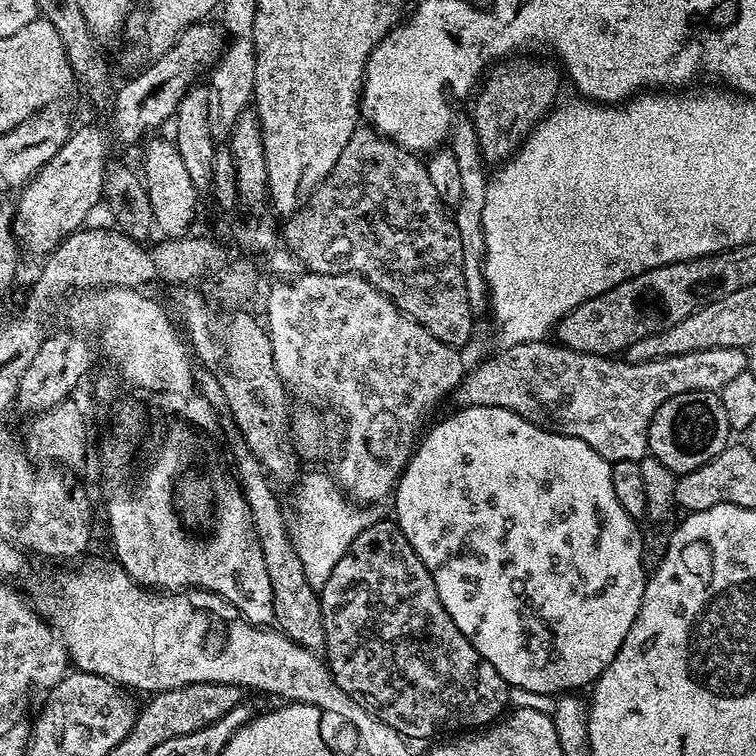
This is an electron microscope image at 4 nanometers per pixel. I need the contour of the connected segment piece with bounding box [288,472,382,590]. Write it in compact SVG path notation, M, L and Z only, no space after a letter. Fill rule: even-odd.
M312 472L305 478L302 494L294 506L295 513L288 522L288 533L312 588L323 588L354 538L382 518L380 510L376 506L353 504L329 473Z

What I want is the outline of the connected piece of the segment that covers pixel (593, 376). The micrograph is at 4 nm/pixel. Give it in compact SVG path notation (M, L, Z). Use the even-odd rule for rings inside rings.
M535 340L529 344L519 344L513 348L505 348L497 351L496 360L485 359L483 362L477 363L476 368L467 373L464 379L460 381L454 393L454 400L460 408L505 408L511 412L517 412L526 422L530 422L534 426L544 428L548 432L557 432L563 436L570 438L578 438L582 442L586 442L586 446L590 446L598 453L603 460L643 460L648 452L648 427L654 418L654 414L658 410L658 406L662 406L662 402L666 402L670 398L674 398L674 394L686 394L687 392L719 392L722 386L726 386L726 382L731 382L738 374L742 374L748 367L748 352L743 348L711 348L710 350L694 350L690 354L678 354L677 356L663 356L657 360L647 360L646 362L638 362L637 364L628 363L624 358L613 358L612 356L596 356L593 352L575 352L564 347L563 344L555 342L545 342L544 340Z

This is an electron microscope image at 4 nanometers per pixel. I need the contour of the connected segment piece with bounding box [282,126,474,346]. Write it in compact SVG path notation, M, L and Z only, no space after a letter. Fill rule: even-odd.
M371 126L357 127L356 133L350 138L350 142L346 142L346 150L342 150L342 154L338 158L334 170L330 170L330 174L322 183L316 188L311 189L307 201L300 205L297 212L293 212L291 216L287 217L285 224L288 225L282 228L283 243L286 245L288 251L292 252L300 260L301 265L307 271L317 272L318 274L354 272L362 275L379 292L390 297L400 307L400 311L407 314L414 322L421 324L426 330L430 330L430 334L434 334L434 338L438 338L442 342L453 346L461 346L460 344L464 343L464 345L467 345L469 343L467 340L472 336L472 317L474 317L474 311L467 298L466 277L463 274L462 241L459 238L458 226L450 208L444 204L442 198L434 190L434 185L430 182L430 175L427 173L425 161L417 153L400 147L400 145L389 140L387 136L381 136Z

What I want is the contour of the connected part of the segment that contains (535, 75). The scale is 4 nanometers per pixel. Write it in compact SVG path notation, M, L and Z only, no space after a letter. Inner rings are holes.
M540 58L509 59L501 66L495 67L475 93L476 105L472 108L470 121L476 128L480 152L489 165L499 165L513 156L545 113L557 103L560 76L562 80L561 65L552 58L536 59Z

